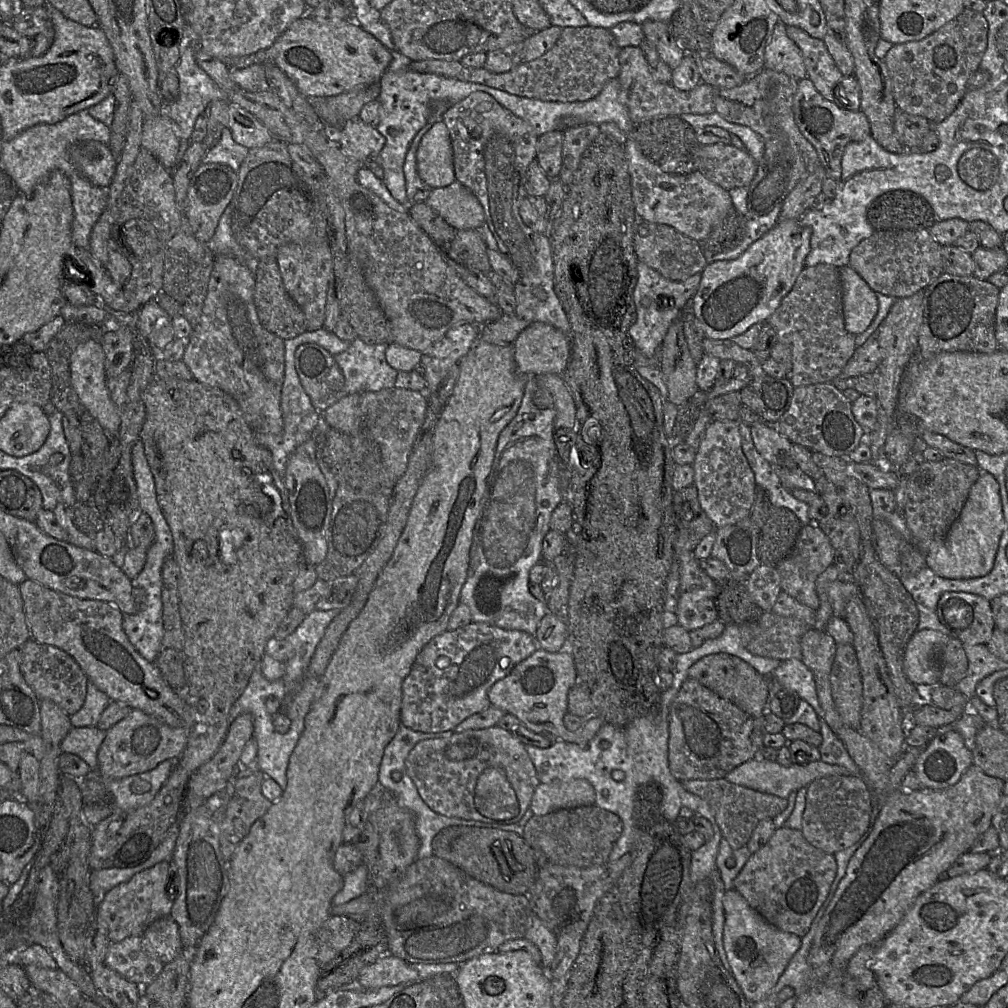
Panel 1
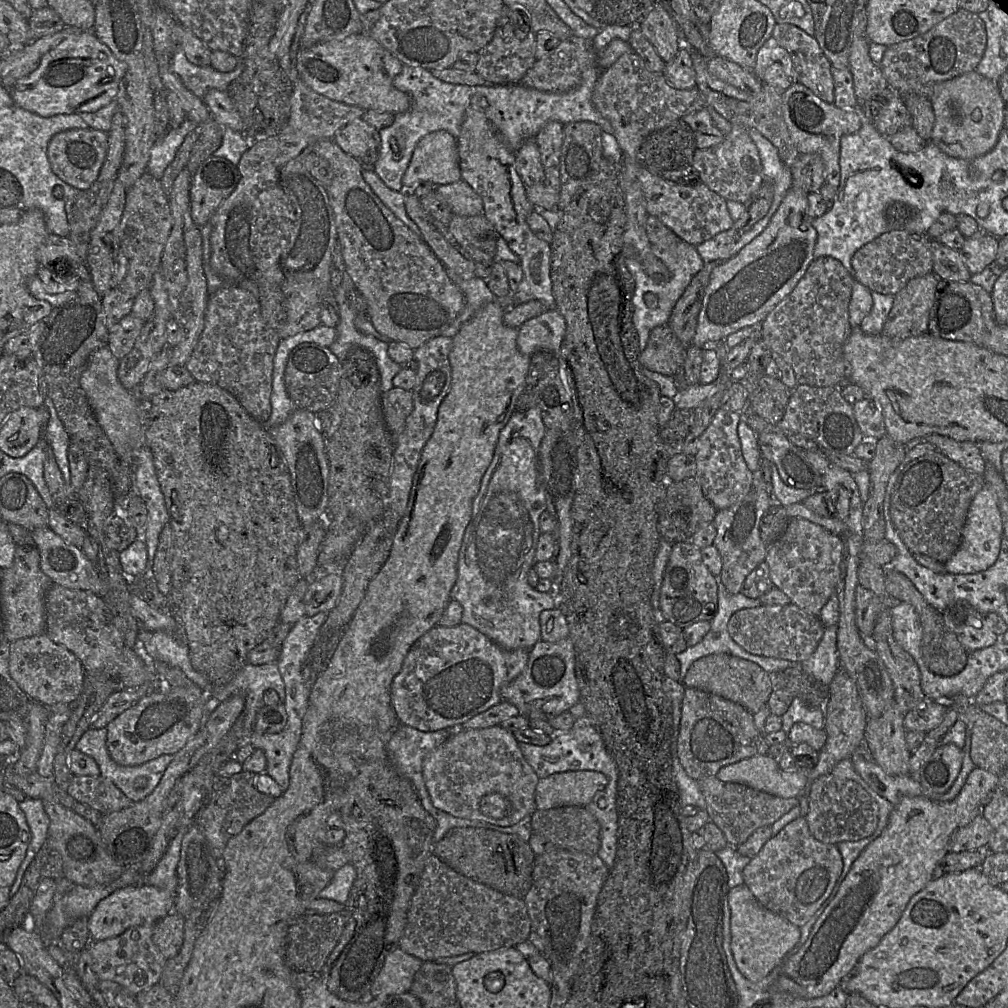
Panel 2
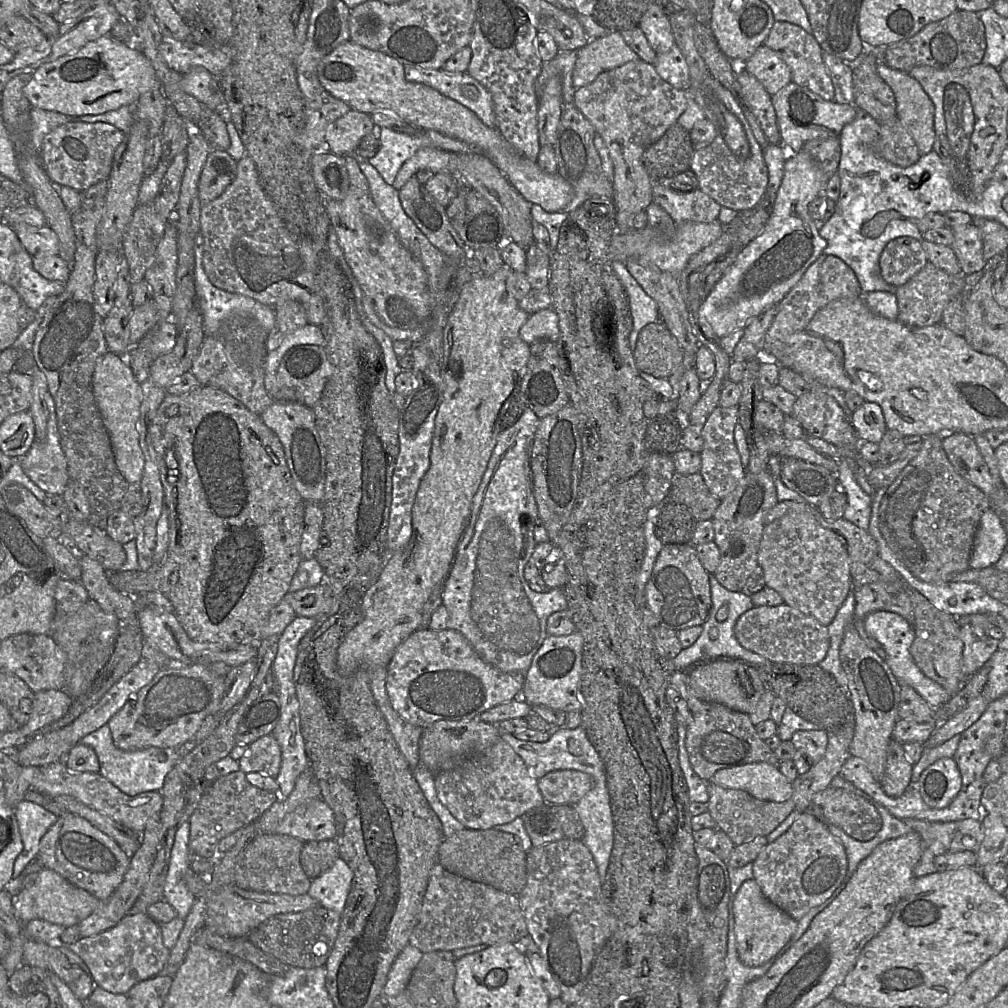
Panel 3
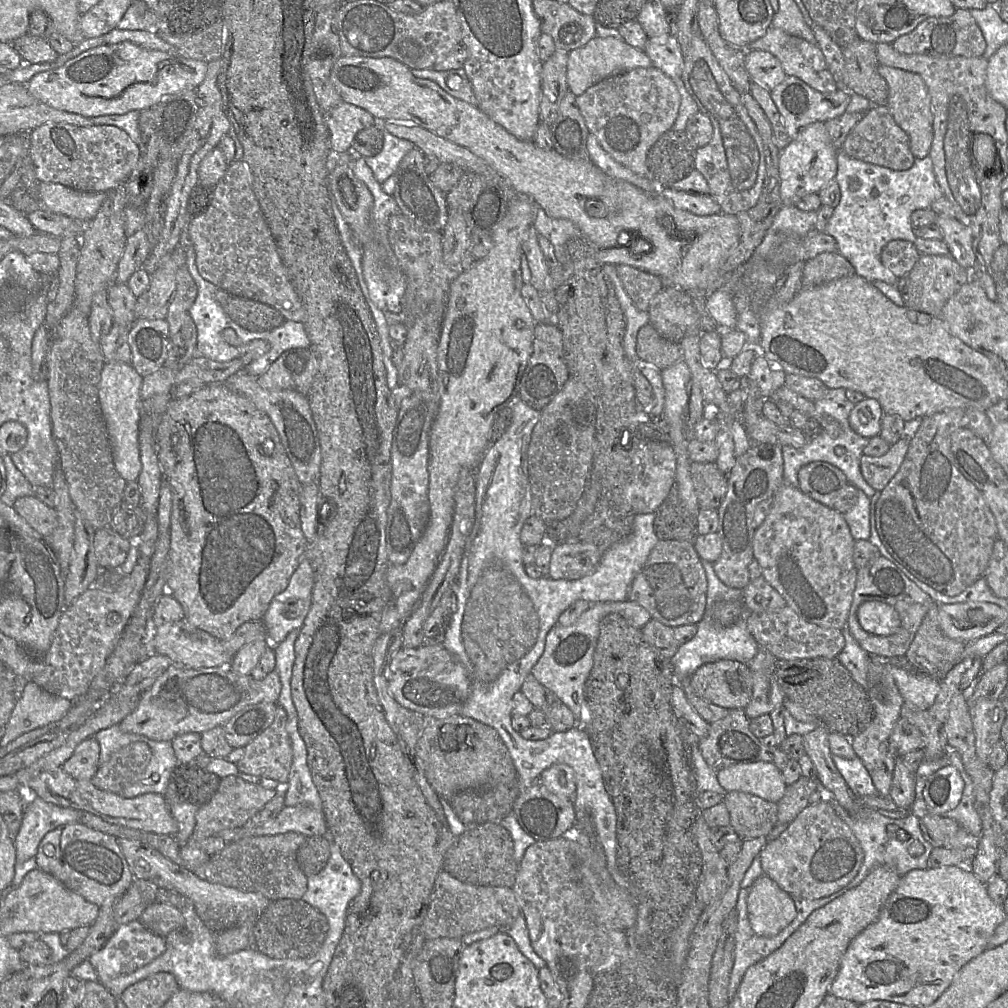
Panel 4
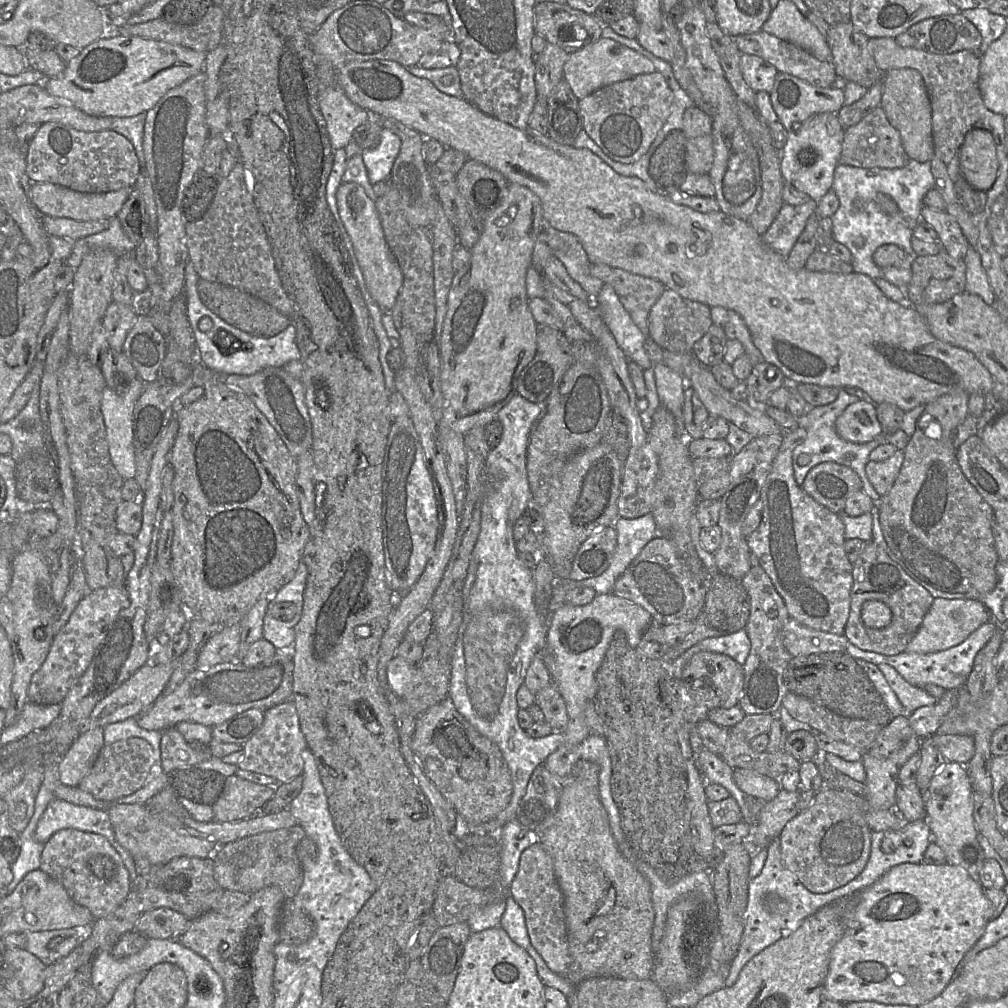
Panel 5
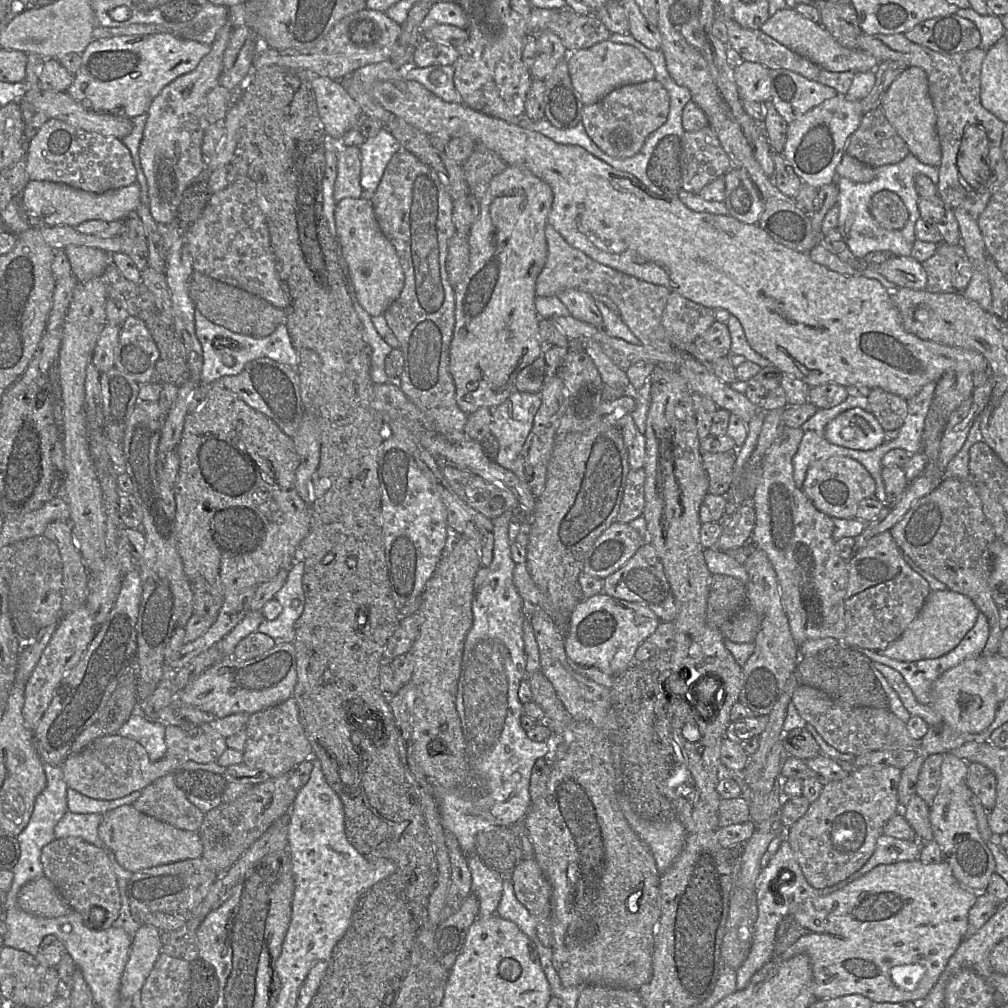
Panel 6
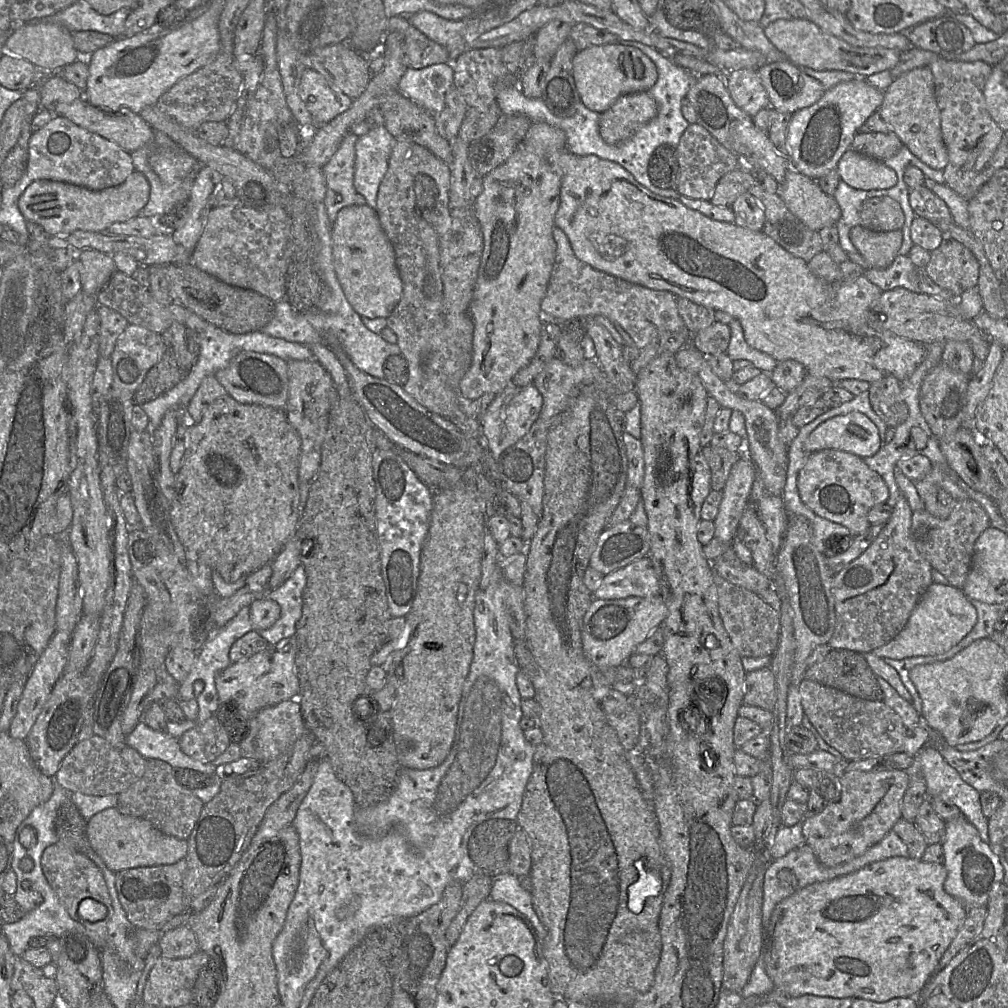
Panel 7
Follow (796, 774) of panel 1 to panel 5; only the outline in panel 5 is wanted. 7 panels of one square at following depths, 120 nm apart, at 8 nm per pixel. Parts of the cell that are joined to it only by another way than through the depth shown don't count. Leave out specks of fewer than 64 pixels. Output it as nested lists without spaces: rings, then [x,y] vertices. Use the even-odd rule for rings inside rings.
[[[736,768],[733,779],[741,791],[748,797],[767,802],[775,798],[781,787],[778,779],[761,774],[752,769]]]

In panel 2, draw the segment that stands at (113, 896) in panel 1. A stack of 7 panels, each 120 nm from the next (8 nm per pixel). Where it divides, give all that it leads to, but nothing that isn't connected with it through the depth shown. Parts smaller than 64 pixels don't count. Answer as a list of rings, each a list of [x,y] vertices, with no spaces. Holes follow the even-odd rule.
[[[147,884],[128,885],[116,889],[100,900],[88,916],[91,941],[105,940],[122,934],[128,928],[154,925],[174,909],[174,896],[165,890]]]

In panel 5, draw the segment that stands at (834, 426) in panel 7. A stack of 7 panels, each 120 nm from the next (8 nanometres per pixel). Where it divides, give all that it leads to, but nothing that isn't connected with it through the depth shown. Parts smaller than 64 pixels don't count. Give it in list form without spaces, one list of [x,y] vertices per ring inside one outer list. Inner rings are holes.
[[[860,399],[849,405],[835,422],[840,438],[854,444],[870,442],[882,435],[876,404]]]

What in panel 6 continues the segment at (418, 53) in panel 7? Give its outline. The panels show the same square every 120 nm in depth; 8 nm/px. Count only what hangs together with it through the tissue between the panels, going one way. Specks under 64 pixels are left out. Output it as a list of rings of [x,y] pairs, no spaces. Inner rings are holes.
[[[421,37],[413,55],[412,64],[420,68],[432,65],[454,65],[457,58],[456,47]]]

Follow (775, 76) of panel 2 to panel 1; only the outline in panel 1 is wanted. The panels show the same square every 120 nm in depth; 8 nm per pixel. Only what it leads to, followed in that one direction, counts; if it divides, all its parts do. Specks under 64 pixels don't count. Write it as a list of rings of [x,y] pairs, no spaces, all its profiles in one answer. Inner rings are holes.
[[[778,21],[764,51],[764,67],[783,72],[796,80],[807,77],[799,48],[787,36],[786,25]]]

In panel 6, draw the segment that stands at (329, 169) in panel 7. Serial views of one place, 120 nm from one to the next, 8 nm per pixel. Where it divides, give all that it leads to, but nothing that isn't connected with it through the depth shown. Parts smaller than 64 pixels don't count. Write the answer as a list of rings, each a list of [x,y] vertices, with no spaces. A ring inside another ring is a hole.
[[[341,146],[337,153],[337,178],[334,199],[360,198],[363,188],[361,180],[361,152],[358,146]]]

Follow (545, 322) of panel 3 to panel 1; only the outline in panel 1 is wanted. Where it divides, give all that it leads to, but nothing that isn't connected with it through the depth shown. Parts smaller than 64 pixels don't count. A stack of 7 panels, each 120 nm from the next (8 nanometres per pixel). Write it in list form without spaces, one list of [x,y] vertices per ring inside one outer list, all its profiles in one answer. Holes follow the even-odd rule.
[[[542,322],[529,323],[512,347],[517,369],[524,375],[562,375],[570,358],[570,337]]]

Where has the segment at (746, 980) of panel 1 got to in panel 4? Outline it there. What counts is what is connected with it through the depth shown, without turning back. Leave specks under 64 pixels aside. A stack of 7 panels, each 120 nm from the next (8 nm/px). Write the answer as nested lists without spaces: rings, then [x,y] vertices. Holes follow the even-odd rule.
[[[766,875],[749,888],[747,912],[752,930],[764,937],[777,935],[796,916],[793,898]]]

